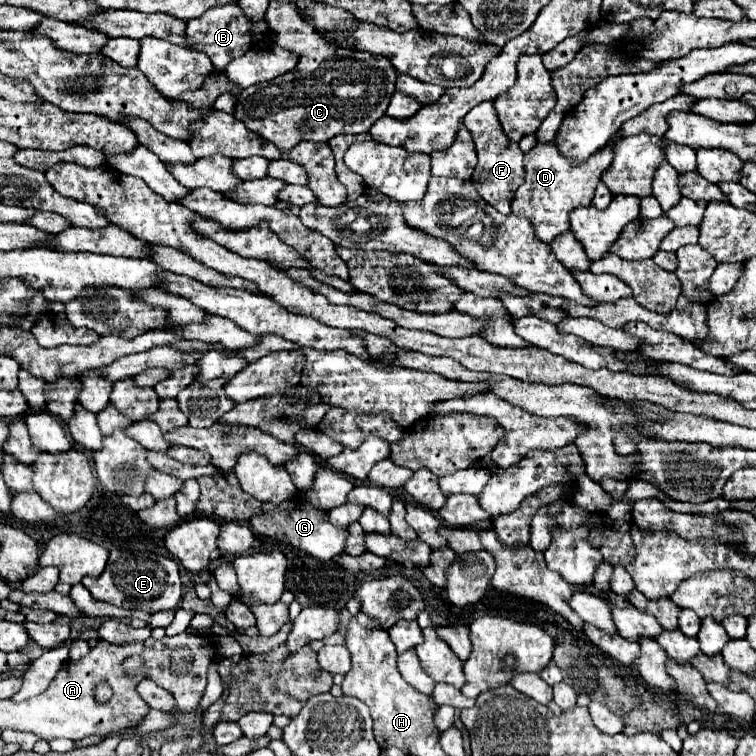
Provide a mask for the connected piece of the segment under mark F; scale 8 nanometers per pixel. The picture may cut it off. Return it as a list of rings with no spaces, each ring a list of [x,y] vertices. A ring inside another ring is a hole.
[[[483,102],[475,106],[471,112],[465,116],[465,128],[473,134],[473,142],[477,146],[479,162],[473,172],[473,186],[479,192],[479,196],[491,204],[495,210],[501,214],[511,214],[511,200],[515,196],[515,190],[523,184],[525,170],[523,170],[523,152],[519,150],[519,144],[513,144],[497,118],[497,112],[493,108],[493,102]]]

